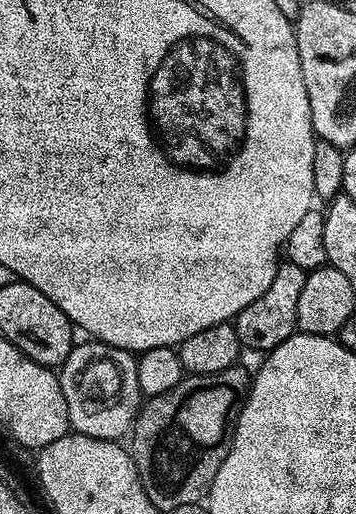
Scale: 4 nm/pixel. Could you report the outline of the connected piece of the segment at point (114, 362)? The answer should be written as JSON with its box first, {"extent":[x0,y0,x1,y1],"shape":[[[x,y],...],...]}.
{"extent":[58,341,143,440],"shape":[[[98,341],[83,342],[87,343],[81,344],[80,347],[79,344],[72,346],[69,357],[58,372],[59,384],[65,393],[65,405],[71,422],[70,430],[98,439],[122,440],[122,435],[124,438],[134,424],[134,419],[143,399],[140,383],[137,381],[139,362],[132,352],[121,350],[119,347],[111,347],[107,343]]]}

